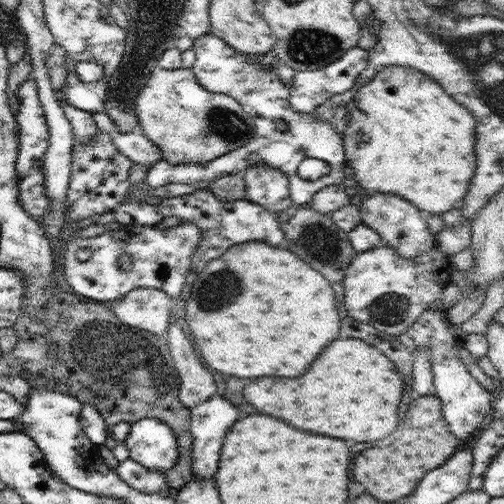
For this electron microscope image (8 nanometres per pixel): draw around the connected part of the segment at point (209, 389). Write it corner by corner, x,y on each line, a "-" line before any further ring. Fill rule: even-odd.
172,315
170,327
166,331
168,348
181,378
179,400
184,407
192,409
200,402
205,402
216,392
216,384
212,374
202,366
202,362
196,358
190,339
186,337
184,329
178,325
177,319

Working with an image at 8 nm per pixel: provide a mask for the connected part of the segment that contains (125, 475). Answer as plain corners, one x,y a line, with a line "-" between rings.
128,457
118,463
118,476
131,488
145,494
167,495
175,500
177,493
173,493
170,483
166,481
165,473
150,470
139,462

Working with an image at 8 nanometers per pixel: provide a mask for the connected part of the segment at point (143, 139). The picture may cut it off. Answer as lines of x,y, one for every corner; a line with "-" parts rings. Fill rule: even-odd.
118,130
110,134
114,145
118,147
118,151
124,154
133,164
142,166
153,166
156,162
163,160
160,153
160,147
140,130
128,133
120,133

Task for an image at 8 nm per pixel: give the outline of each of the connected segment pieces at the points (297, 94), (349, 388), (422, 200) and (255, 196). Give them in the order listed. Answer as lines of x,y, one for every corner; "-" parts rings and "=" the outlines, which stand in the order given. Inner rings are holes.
354,47
347,50
342,58
332,62
320,70
300,70
295,71
294,80
290,88
288,102
294,112
313,113
318,106
328,100
334,94
342,94
350,90
358,80
358,75
362,73
366,63
368,63
369,50
361,47
=
360,338
334,340
300,378
256,378
246,386
246,400
264,414
282,418
292,426
342,440
372,442
390,436
398,426
398,402
402,396
402,378
396,366
374,346
=
410,66
384,67
348,101
347,112
344,150
351,182
378,193
400,194
429,216
462,209
462,200
470,190
476,170
476,119
466,106
448,96
430,75
-
360,134
368,134
370,140
364,144
=
256,162
242,173
246,187
246,197
264,206
271,213
290,208
288,175
278,167

